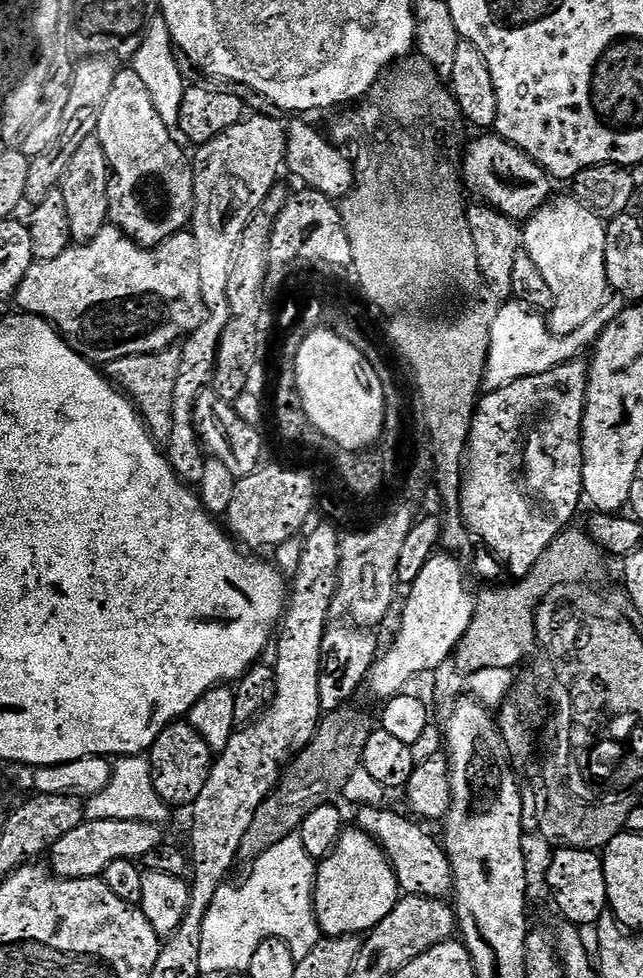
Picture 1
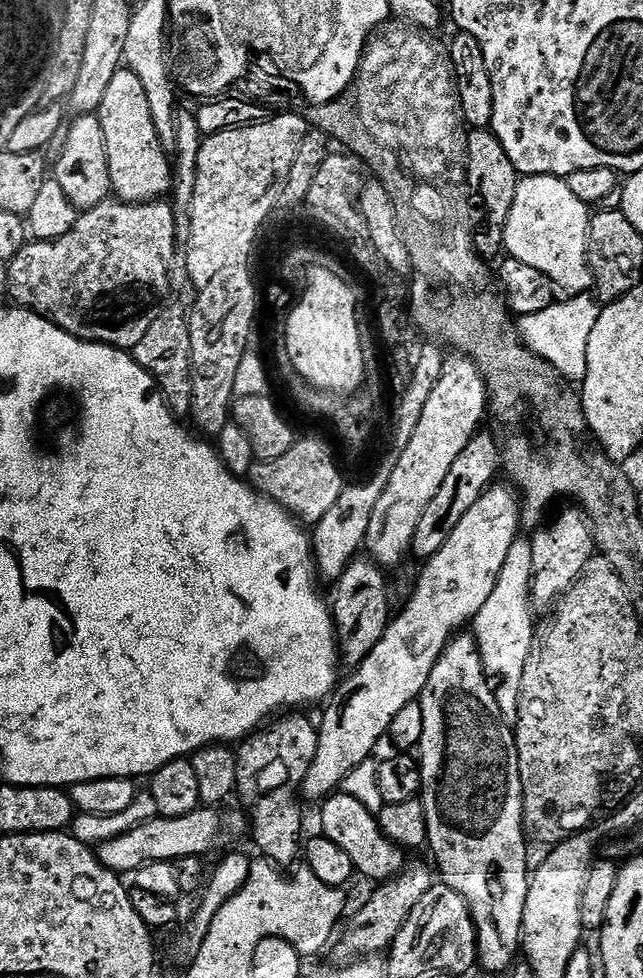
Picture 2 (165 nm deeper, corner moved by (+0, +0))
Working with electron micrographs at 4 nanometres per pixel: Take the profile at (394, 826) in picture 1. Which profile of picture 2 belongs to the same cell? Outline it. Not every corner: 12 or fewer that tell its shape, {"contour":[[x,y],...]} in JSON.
{"contour":[[358,798],[319,805],[319,831],[372,882],[405,867],[405,849]]}

